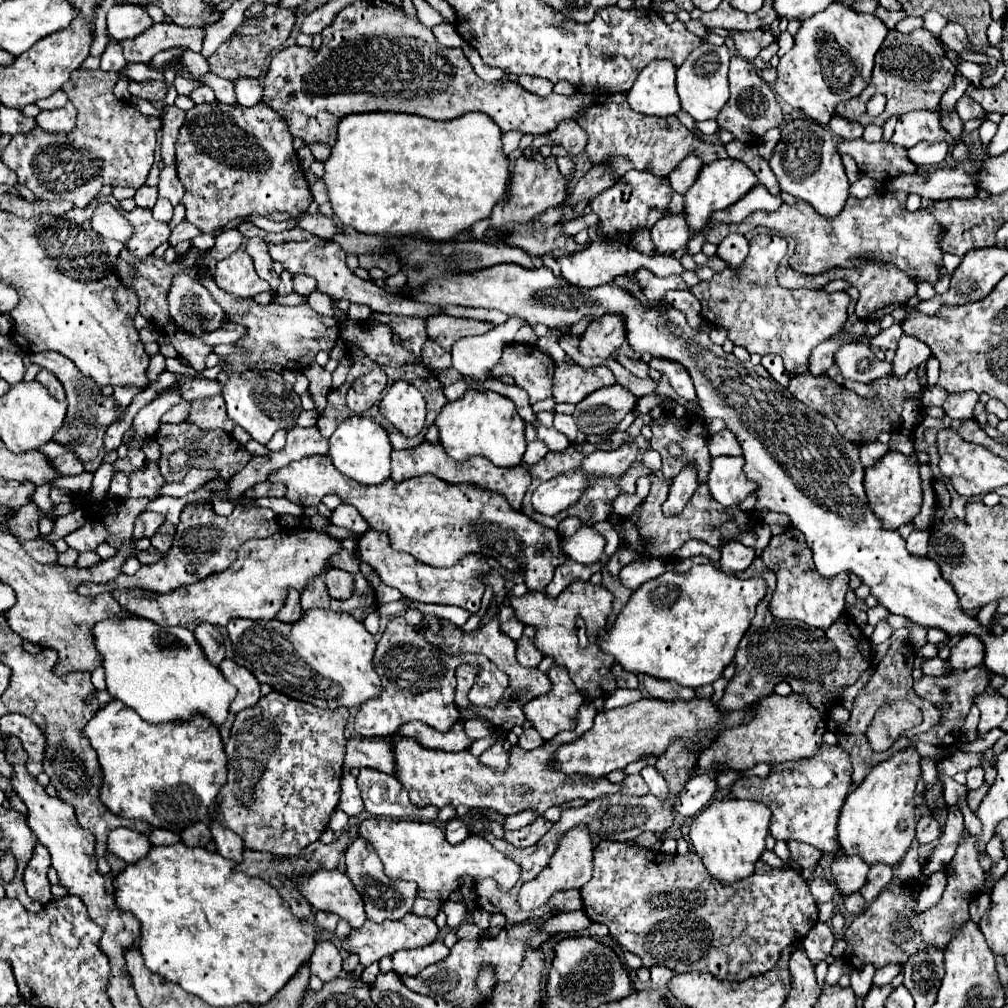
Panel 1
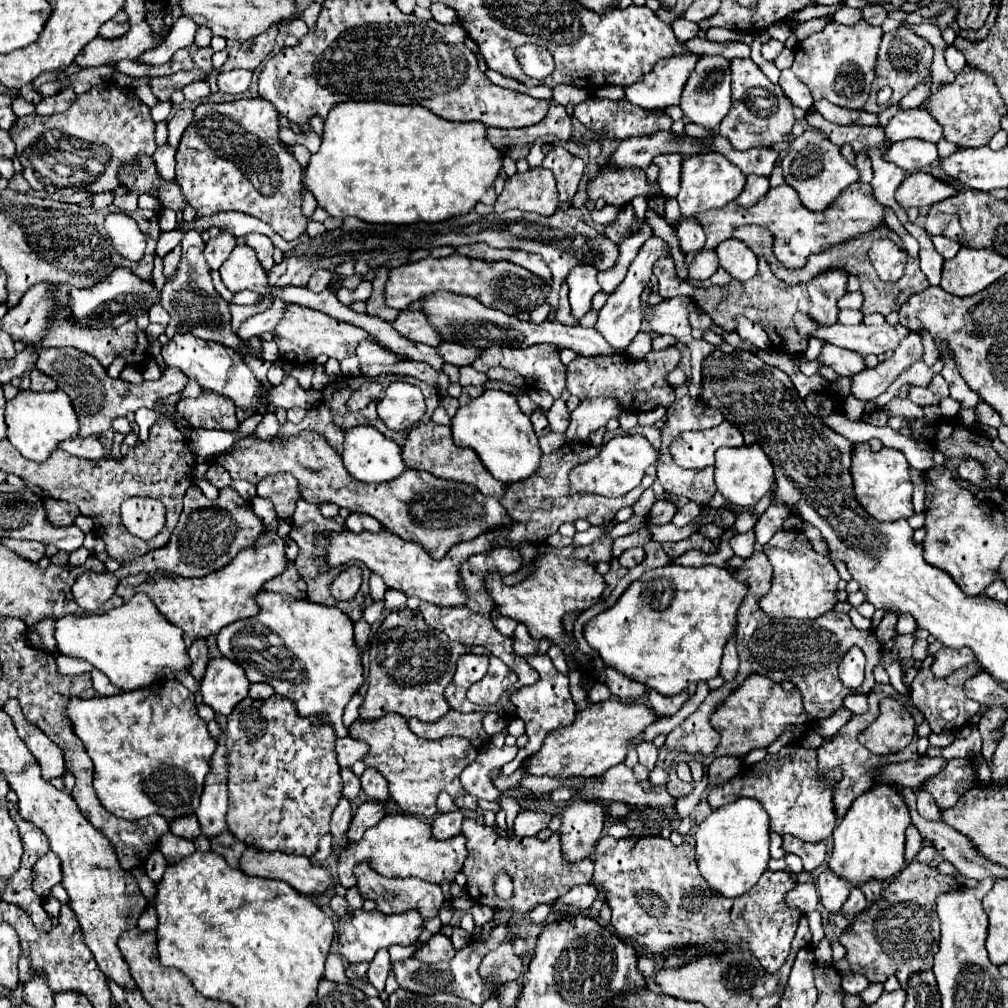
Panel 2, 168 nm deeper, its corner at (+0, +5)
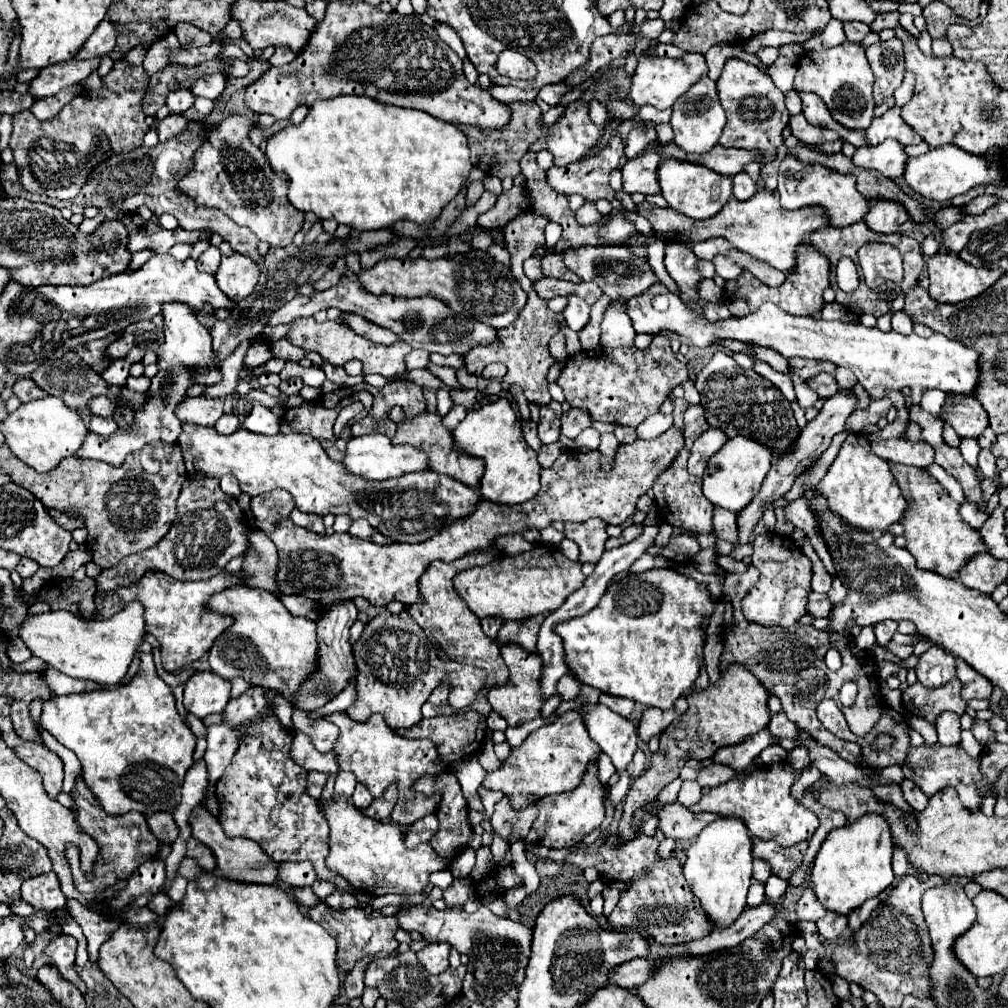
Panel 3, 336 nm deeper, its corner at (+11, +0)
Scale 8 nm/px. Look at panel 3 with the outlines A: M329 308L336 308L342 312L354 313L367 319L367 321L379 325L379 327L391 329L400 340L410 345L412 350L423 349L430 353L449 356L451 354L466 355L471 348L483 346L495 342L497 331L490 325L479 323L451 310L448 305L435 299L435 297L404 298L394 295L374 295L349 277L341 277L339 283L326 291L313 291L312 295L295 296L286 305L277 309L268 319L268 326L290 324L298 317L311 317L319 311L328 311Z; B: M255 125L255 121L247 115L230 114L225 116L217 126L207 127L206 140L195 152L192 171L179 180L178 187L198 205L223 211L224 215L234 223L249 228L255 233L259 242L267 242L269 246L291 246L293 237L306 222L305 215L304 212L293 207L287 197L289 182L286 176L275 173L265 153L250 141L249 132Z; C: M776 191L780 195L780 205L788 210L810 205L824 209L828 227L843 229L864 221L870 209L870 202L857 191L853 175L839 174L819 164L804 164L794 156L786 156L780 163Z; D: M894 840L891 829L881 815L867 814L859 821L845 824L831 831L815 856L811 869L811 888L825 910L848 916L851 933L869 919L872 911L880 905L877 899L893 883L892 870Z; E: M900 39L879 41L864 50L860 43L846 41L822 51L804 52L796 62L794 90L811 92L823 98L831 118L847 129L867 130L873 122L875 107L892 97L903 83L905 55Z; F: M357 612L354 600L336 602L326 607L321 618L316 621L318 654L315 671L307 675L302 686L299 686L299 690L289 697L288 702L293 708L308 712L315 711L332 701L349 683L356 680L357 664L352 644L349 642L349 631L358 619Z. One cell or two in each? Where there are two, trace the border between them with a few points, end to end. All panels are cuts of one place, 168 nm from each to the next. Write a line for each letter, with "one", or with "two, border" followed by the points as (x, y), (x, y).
A: one
B: one
C: one
D: two, border (875, 898), (872, 897), (865, 900), (848, 916)
E: two, border (866, 50), (867, 62), (873, 74), (872, 97), (876, 105)
F: one

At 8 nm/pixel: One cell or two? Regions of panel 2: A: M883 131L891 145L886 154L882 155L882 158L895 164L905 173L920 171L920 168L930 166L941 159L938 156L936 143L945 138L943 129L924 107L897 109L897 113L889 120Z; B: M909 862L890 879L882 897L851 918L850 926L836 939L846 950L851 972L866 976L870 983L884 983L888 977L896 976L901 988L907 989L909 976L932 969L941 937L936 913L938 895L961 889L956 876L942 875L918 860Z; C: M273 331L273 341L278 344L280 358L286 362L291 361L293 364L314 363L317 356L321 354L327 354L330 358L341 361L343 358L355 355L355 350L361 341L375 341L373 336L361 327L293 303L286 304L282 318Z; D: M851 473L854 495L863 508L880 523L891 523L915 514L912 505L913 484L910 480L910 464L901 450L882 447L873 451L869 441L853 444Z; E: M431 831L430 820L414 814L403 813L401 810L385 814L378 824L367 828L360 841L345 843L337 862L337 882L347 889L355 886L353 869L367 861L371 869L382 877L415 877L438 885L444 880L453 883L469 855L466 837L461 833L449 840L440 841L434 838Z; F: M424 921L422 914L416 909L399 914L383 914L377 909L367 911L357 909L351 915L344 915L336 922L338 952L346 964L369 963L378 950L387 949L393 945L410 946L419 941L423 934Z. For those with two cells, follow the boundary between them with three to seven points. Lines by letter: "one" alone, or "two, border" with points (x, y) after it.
A: two, border (891, 143), (909, 138), (919, 138), (932, 141), (935, 144)
B: one
C: one
D: one
E: one
F: one

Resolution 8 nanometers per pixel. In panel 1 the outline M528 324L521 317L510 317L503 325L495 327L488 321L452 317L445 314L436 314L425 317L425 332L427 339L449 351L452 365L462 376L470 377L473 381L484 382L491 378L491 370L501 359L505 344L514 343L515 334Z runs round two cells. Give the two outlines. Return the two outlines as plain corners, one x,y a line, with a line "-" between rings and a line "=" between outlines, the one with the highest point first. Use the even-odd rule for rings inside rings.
445,314
425,317
427,339
436,341
442,349
449,352
456,341
465,337
484,335
494,326
488,321
457,318
=
510,317
503,325
494,326
484,335
465,337
456,341
450,351
454,369
460,372
462,376
470,377
470,379
477,382
484,382
484,380
491,378
491,370
501,359
505,344
514,343
515,334
526,324
528,322
521,317

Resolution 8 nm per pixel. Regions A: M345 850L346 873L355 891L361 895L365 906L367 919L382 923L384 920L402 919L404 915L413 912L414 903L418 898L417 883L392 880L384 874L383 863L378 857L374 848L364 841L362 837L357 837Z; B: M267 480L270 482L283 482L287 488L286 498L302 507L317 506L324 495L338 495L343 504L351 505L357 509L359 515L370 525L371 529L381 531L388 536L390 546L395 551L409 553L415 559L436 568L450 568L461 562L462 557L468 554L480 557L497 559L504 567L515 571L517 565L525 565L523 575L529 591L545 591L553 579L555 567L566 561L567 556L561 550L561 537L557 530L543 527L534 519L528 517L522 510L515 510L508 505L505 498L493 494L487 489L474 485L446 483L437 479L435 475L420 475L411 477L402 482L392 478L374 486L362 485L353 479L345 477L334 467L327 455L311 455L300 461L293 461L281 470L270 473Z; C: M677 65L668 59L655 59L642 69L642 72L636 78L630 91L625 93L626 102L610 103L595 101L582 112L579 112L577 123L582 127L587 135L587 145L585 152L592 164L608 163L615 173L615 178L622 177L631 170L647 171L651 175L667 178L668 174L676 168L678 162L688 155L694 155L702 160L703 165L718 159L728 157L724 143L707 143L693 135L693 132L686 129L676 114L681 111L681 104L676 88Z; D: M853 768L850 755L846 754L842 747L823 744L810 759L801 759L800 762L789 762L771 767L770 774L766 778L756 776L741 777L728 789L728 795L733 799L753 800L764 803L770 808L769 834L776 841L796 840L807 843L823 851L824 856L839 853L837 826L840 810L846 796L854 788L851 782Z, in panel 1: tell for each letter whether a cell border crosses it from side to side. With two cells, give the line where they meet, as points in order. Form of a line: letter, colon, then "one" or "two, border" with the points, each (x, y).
A: one
B: one
C: two, border (627, 101), (639, 113), (657, 116), (673, 114), (675, 116)
D: one

